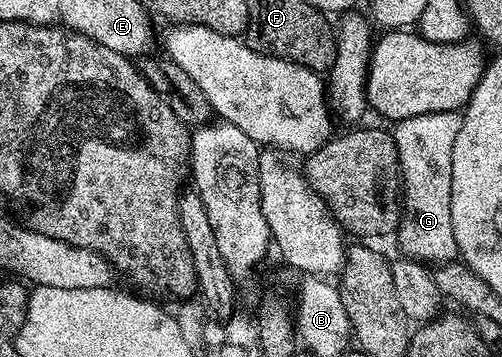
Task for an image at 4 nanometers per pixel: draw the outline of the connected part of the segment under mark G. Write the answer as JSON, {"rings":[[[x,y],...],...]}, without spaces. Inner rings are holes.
{"rings":[[[440,111],[400,120],[391,131],[400,163],[401,222],[395,240],[408,258],[426,265],[458,258],[457,228],[451,217],[451,149],[464,120],[461,111]]]}

